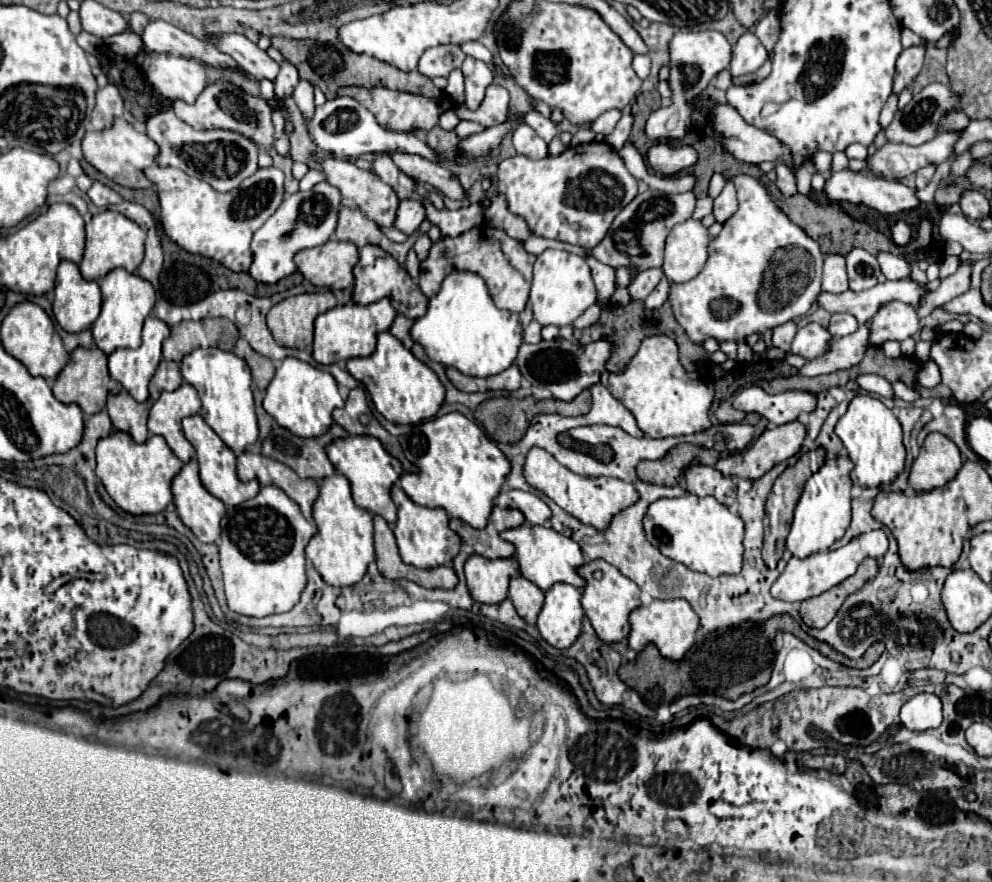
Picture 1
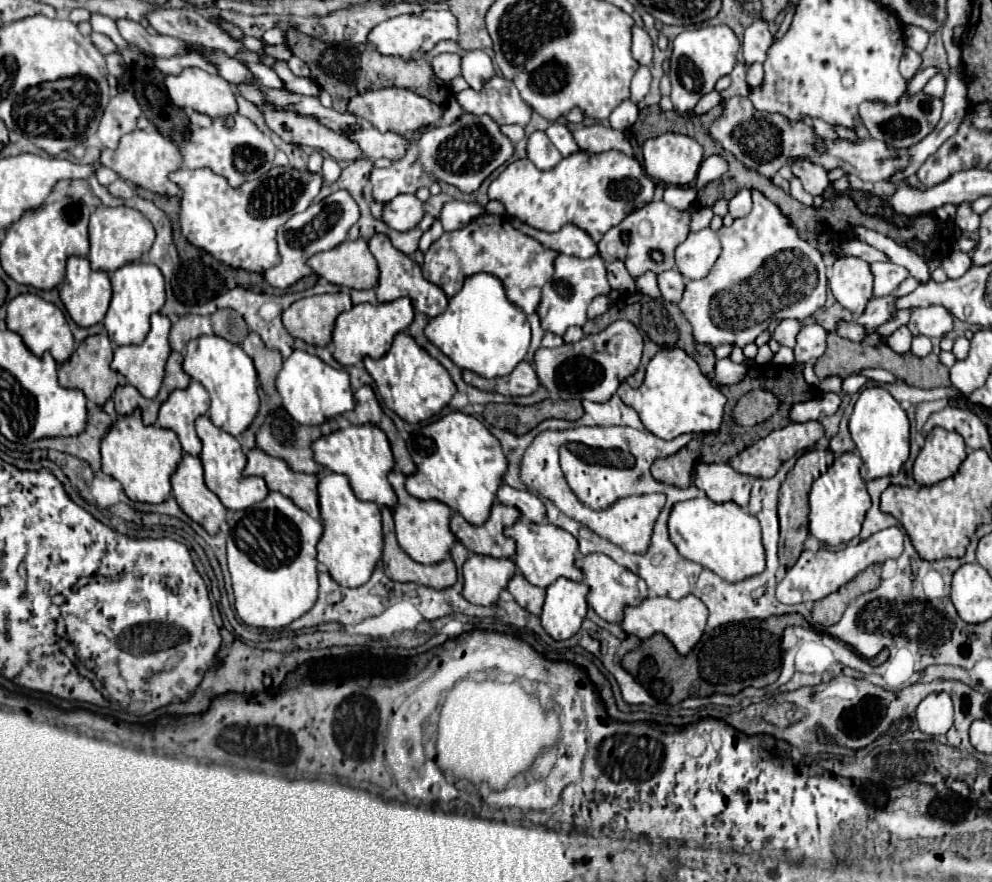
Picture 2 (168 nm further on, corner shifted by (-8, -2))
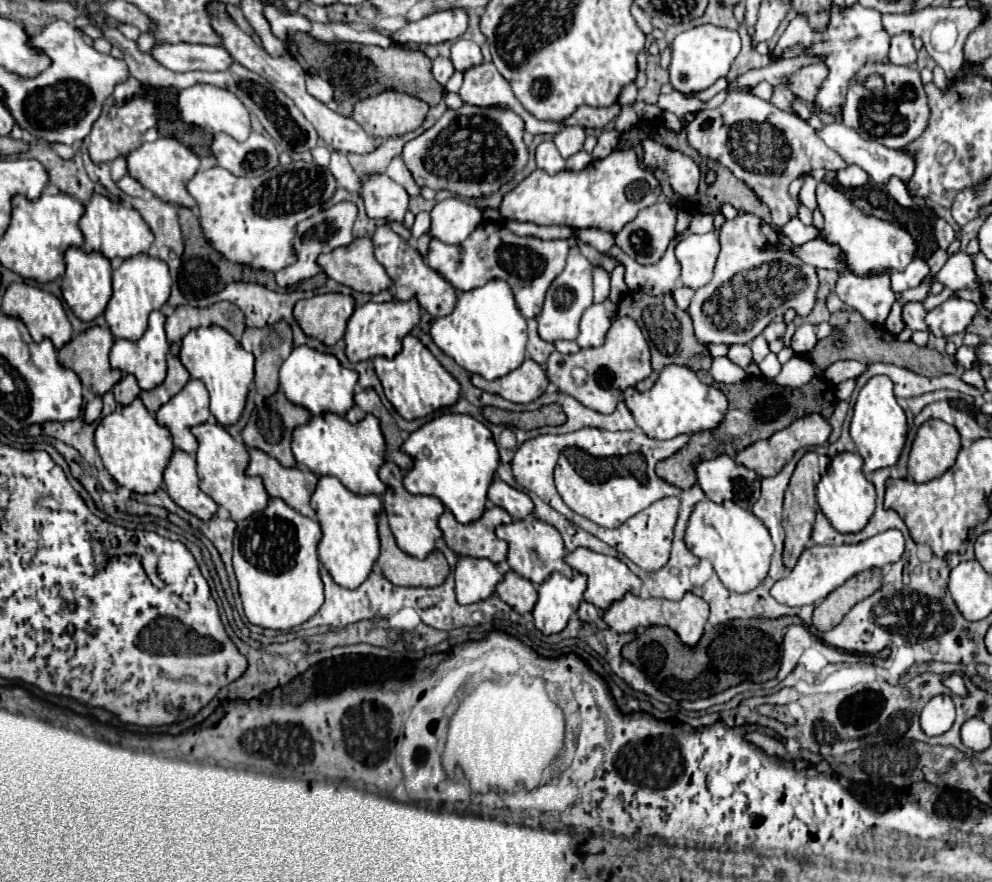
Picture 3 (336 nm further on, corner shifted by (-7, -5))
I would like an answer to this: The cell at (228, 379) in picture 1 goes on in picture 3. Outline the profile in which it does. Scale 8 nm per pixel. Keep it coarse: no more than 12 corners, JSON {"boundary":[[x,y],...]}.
{"boundary":[[220,326],[196,328],[180,360],[234,426],[254,380],[254,356]]}

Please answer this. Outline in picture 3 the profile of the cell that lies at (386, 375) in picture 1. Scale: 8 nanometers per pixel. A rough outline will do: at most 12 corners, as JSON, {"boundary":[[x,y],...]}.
{"boundary":[[412,334],[372,362],[406,420],[456,404],[460,384]]}

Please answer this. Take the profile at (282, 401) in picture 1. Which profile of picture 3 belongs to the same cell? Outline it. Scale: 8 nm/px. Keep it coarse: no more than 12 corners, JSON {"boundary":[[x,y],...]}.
{"boundary":[[296,346],[280,390],[314,416],[346,416],[358,374]]}

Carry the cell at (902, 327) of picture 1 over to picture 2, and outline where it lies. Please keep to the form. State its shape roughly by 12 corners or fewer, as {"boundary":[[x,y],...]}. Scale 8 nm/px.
{"boundary":[[941,305],[913,309],[913,335],[943,337],[955,317]]}

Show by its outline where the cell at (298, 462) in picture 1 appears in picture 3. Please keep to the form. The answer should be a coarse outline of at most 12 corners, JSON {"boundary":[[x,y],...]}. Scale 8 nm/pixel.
{"boundary":[[282,392],[256,408],[242,432],[282,466],[296,466],[292,434],[310,422]]}

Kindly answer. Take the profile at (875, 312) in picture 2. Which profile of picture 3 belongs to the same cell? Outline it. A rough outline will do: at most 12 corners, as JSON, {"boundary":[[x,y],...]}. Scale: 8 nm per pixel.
{"boundary":[[920,302],[902,306],[902,322],[910,330],[928,330]]}

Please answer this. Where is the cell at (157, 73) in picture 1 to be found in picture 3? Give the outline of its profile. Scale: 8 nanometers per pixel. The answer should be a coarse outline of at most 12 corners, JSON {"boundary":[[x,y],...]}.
{"boundary":[[212,84],[180,90],[182,120],[244,142],[250,116]]}

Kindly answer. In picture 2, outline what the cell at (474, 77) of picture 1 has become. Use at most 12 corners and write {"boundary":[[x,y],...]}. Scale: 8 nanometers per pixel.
{"boundary":[[481,49],[461,55],[461,77],[473,87],[495,75],[491,57]]}

